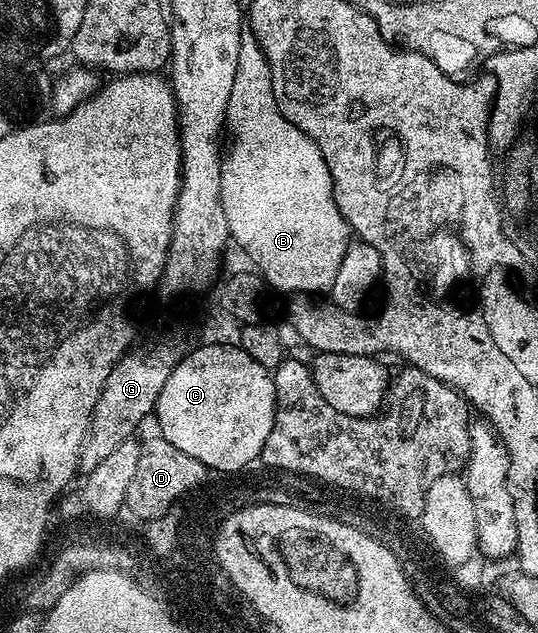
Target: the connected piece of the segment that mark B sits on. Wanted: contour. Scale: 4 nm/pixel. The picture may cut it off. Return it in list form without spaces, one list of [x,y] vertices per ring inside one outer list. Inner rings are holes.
[[[246,34],[242,37],[242,45],[240,46],[240,62],[238,63],[238,69],[236,70],[236,78],[234,79],[234,85],[232,86],[232,94],[230,95],[230,101],[228,102],[228,110],[226,111],[226,122],[225,127],[228,129],[229,135],[230,132],[234,135],[234,141],[230,144],[230,152],[228,148],[228,155],[224,160],[224,167],[222,169],[222,205],[224,206],[224,214],[228,218],[228,226],[230,227],[230,235],[232,237],[233,243],[236,245],[239,244],[240,247],[243,248],[244,251],[247,252],[248,255],[254,259],[253,267],[257,269],[259,273],[264,277],[265,283],[269,285],[271,289],[279,288],[280,291],[286,292],[285,294],[295,294],[295,293],[311,293],[311,294],[321,294],[325,293],[327,289],[329,289],[330,285],[334,283],[334,279],[336,278],[336,270],[340,270],[340,262],[344,258],[344,254],[346,253],[347,248],[350,247],[352,240],[352,229],[350,227],[350,223],[344,219],[342,216],[342,211],[338,208],[338,203],[334,200],[334,180],[330,177],[330,168],[326,164],[326,159],[324,158],[324,154],[319,150],[316,146],[316,142],[312,138],[308,138],[308,134],[304,134],[299,130],[295,124],[292,122],[288,122],[288,118],[284,118],[284,114],[280,110],[280,106],[276,102],[276,94],[272,90],[272,78],[270,77],[270,67],[268,66],[268,62],[266,61],[266,55],[264,54],[264,50],[258,44],[258,39],[254,37],[253,34]]]

